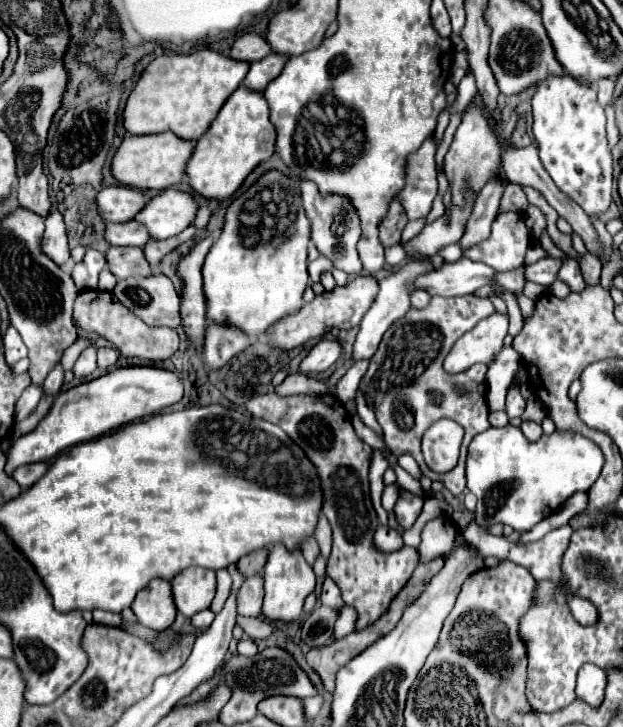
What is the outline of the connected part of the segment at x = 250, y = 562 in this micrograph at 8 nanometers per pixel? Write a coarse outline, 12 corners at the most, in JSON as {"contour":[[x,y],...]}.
{"contour":[[268,547],[240,559],[238,569],[250,577],[264,569]]}

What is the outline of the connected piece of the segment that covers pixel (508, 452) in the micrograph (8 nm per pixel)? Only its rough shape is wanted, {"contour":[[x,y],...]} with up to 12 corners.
{"contour":[[490,427],[468,449],[476,523],[530,531],[604,453],[578,433]]}

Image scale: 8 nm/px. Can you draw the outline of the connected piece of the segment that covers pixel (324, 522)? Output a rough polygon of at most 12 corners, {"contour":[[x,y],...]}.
{"contour":[[322,513],[314,537],[322,557],[328,559],[332,545],[332,531]]}

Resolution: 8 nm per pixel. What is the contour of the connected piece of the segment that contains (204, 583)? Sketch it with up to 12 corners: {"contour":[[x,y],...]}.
{"contour":[[188,567],[172,579],[182,615],[210,607],[216,573]]}

